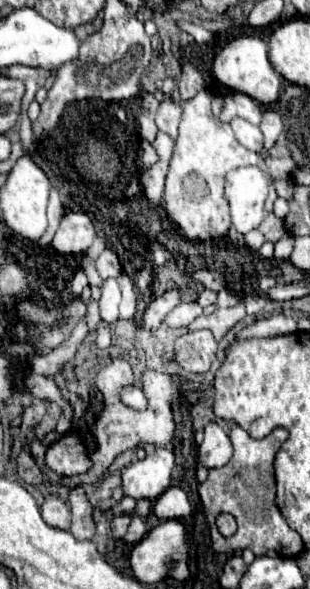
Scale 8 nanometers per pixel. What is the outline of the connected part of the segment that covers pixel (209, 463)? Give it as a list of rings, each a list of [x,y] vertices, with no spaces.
[[[215,421],[205,425],[205,439],[199,447],[199,463],[207,469],[223,467],[233,455],[233,445],[223,427]]]

